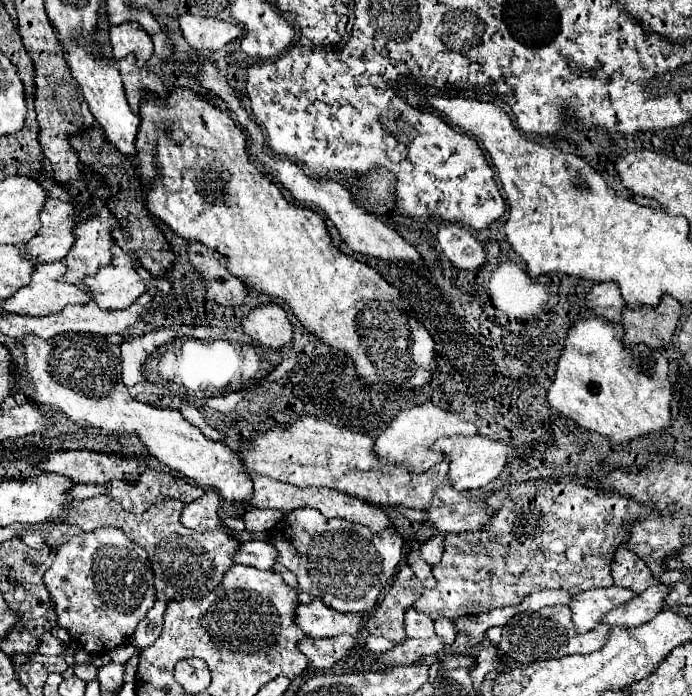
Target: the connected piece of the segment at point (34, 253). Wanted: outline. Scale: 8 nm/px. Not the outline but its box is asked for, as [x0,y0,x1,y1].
[24,198,74,264]

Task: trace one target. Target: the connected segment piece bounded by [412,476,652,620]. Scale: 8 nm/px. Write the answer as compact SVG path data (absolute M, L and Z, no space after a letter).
M528 478L524 482L512 482L484 498L488 508L494 510L492 518L488 518L488 528L480 528L476 532L464 534L448 534L444 542L442 560L432 566L432 574L436 578L434 590L424 590L414 610L436 618L460 618L460 616L476 616L482 612L490 612L502 606L518 606L528 594L544 588L568 590L572 594L584 592L590 588L612 586L610 564L614 552L628 540L628 520L646 518L652 508L638 504L620 494L612 494L608 488L600 486L584 486L584 480L590 478L566 478L566 480L544 480L544 478Z

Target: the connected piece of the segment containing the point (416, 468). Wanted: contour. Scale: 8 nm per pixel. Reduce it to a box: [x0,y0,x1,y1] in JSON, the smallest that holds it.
[372,402,476,474]

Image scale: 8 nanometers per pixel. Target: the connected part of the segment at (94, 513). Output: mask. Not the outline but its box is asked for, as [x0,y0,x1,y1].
[60,496,240,600]

